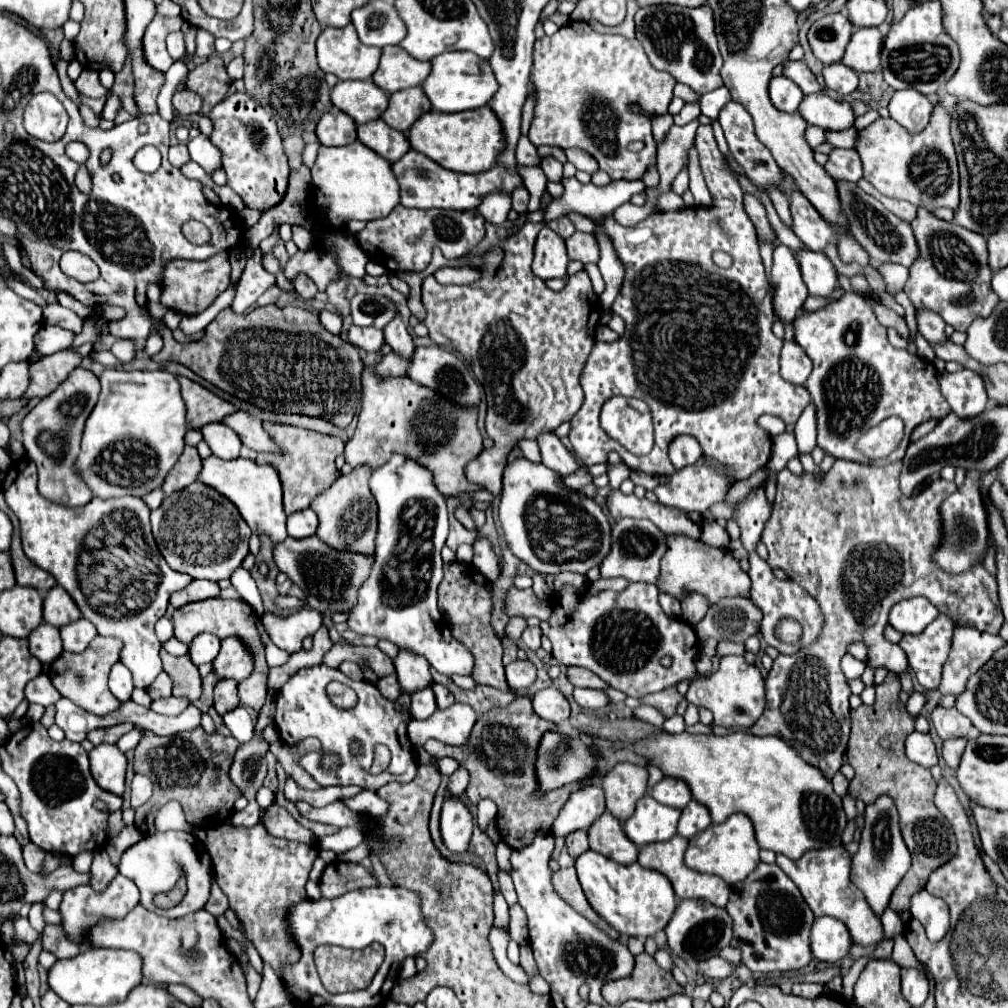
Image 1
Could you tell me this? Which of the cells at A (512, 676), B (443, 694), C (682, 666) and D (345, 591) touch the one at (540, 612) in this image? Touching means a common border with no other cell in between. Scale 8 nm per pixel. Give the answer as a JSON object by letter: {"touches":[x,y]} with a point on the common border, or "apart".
{"A":"apart","B":"apart","C":{"touches":[551,612]},"D":"apart"}

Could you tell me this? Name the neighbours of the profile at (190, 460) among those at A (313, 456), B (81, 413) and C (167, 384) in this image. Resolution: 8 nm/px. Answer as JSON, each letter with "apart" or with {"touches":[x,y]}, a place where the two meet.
{"A":"apart","B":"apart","C":{"touches":[173,466]}}

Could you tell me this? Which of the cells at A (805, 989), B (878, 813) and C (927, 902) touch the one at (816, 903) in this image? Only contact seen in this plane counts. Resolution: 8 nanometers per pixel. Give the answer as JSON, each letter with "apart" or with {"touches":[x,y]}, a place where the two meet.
{"A":"apart","B":{"touches":[861,890]},"C":"apart"}

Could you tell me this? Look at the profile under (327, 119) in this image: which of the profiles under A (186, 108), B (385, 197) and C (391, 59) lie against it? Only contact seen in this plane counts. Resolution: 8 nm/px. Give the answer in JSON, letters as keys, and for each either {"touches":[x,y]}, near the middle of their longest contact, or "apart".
{"A":"apart","B":{"touches":[339,145]},"C":"apart"}

